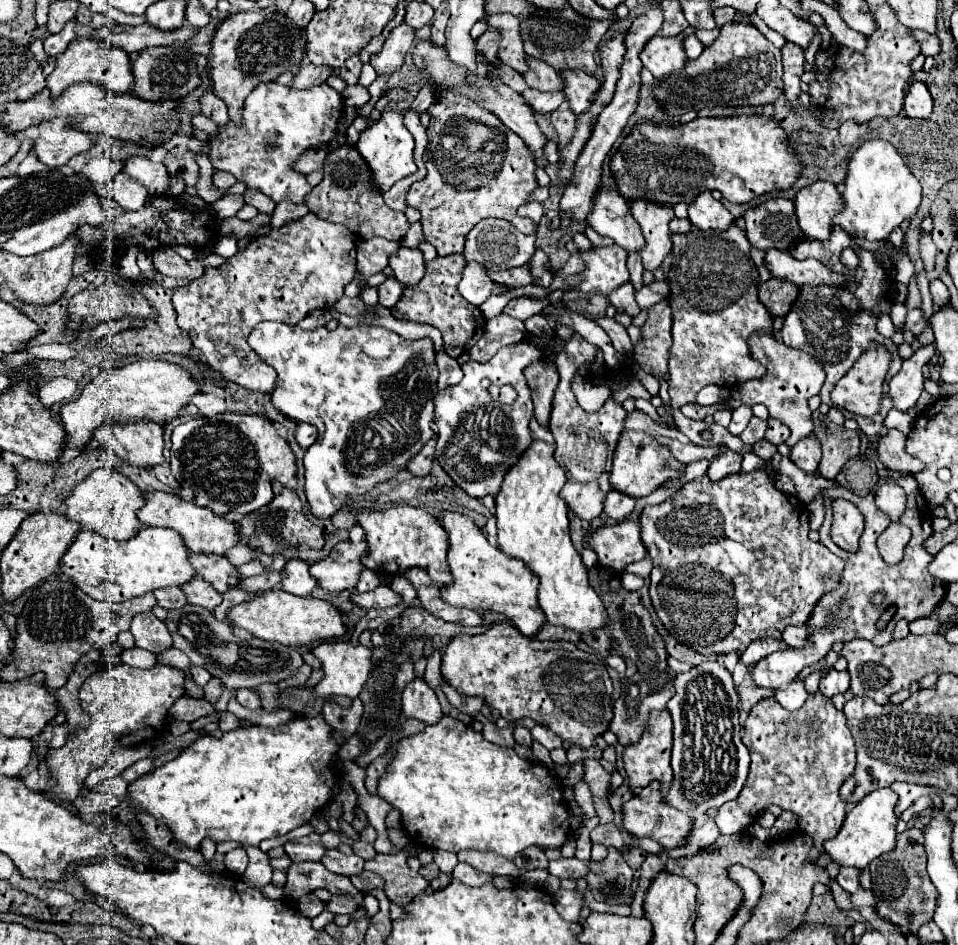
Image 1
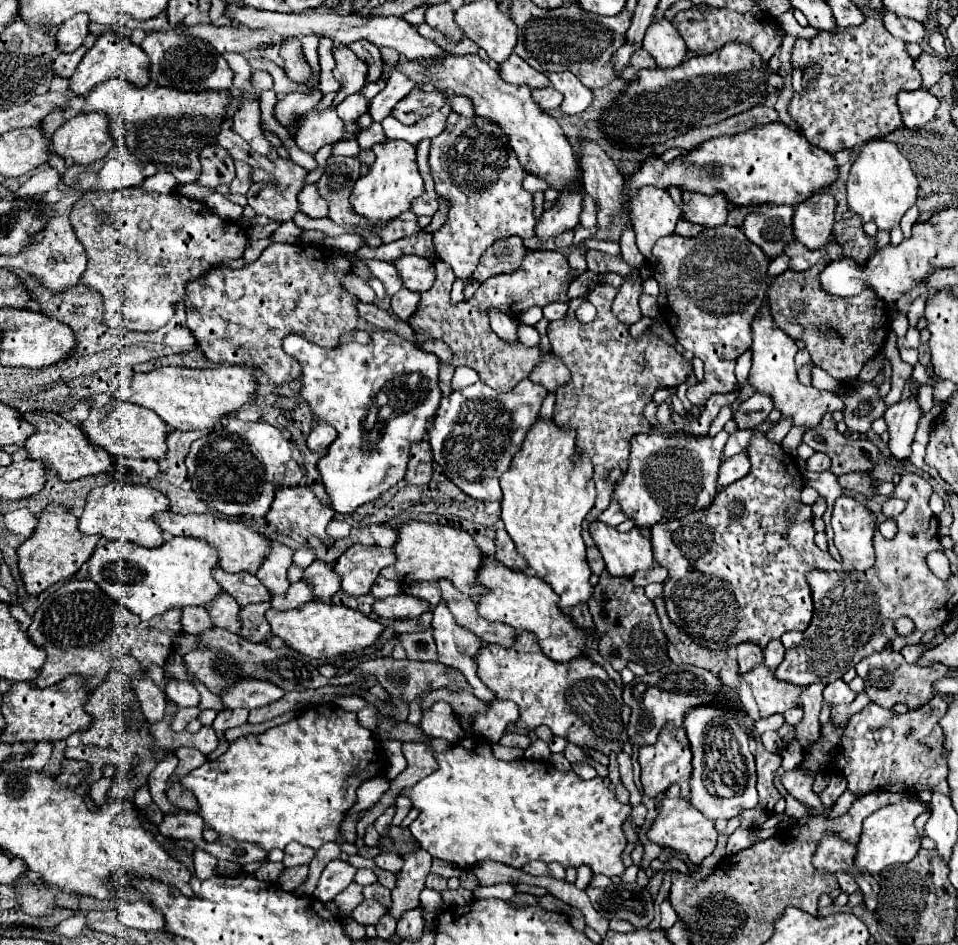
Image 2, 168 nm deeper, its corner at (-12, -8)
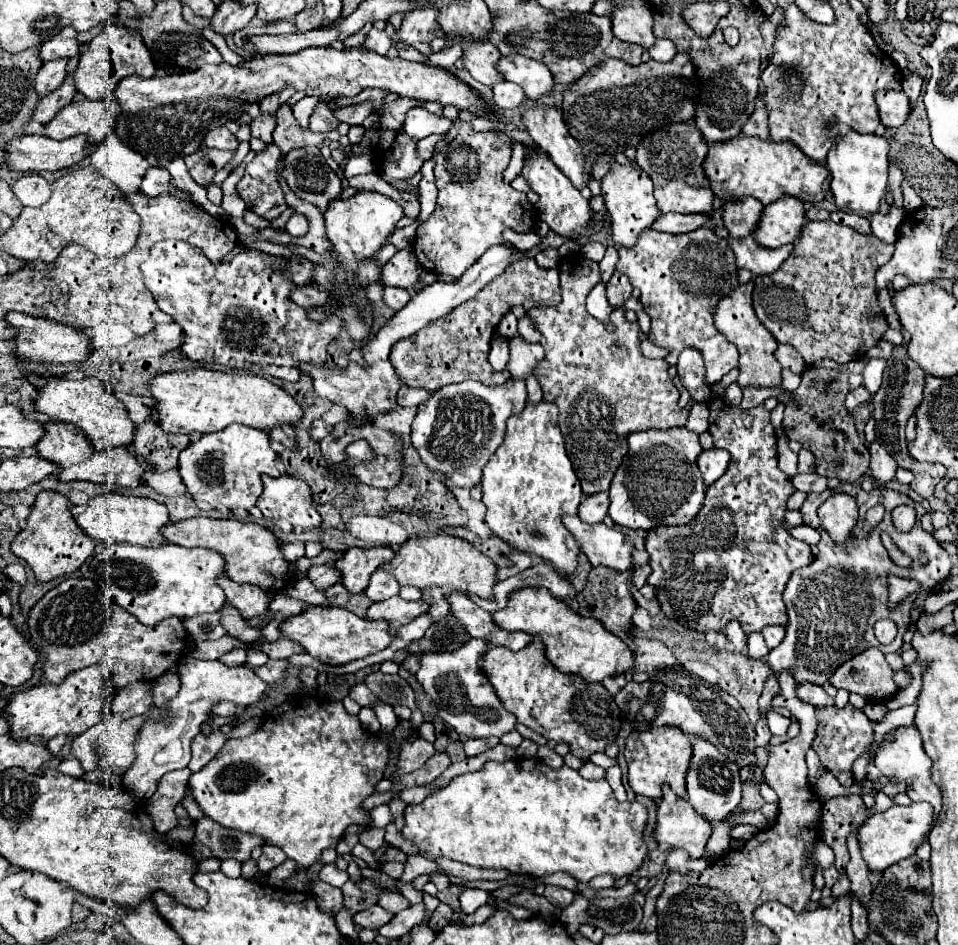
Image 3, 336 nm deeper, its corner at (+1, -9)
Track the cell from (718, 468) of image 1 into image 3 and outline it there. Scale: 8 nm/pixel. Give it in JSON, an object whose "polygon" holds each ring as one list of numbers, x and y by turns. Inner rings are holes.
{"polygon":[[715,448,715,450,703,450,701,458,697,458,697,466,703,474,703,480,707,486,711,486,715,480,721,478,721,474,725,474,727,466,729,466,729,452]]}

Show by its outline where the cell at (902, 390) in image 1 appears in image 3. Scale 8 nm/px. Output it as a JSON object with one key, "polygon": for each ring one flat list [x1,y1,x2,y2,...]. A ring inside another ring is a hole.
{"polygon":[[875,440,869,444,869,452,871,452,871,464,867,470,867,476,877,484,887,484,889,480,895,478,895,470,897,470,897,462,893,462,893,458,885,452,885,448]]}

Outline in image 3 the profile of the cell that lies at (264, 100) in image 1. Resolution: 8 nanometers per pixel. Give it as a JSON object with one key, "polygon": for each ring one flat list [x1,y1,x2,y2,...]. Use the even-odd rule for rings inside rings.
{"polygon":[[307,96,307,98,301,98,301,100,295,104,295,118,297,118,297,122,299,122,303,128,309,126,309,116,313,114,317,102,319,102,317,98]]}

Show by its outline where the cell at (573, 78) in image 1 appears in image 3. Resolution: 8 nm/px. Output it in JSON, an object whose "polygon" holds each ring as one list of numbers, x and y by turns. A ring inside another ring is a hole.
{"polygon":[[519,54,501,56,497,62,497,70,505,80,521,86,527,98,535,102,541,102,543,94,547,94,555,86,549,68,545,68,537,60,531,60]]}

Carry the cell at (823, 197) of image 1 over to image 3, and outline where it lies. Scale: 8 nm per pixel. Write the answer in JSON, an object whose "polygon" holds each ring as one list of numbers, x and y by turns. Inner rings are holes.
{"polygon":[[785,196,765,206,753,238,763,248,781,248,799,238,803,224,805,204,793,196]]}

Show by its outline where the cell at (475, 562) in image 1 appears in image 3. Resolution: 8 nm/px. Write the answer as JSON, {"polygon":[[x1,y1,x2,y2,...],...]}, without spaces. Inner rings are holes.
{"polygon":[[523,588,509,596,505,610,493,614,493,620,505,630,521,630,539,636,545,642,545,652,551,664,565,674,577,674,585,682,603,682,609,676,627,674,635,668,631,648,595,618,585,618,565,606,563,600,551,596,547,588]]}

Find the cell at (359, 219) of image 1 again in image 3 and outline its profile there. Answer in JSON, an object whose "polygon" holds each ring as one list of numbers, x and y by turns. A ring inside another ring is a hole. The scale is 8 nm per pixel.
{"polygon":[[317,146,289,150,289,154,283,156,285,168,281,176,299,198,325,210,341,192,341,180,329,166,323,166,319,158]]}

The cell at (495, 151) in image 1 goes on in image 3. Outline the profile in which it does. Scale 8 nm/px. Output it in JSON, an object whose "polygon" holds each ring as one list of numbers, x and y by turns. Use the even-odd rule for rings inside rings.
{"polygon":[[455,120,453,128,447,132,447,138,437,144,433,152,435,160,435,184,439,190,435,212,417,228,413,252,419,264,425,270,435,274,449,274,459,278,465,268,469,268,485,250,491,246,503,244,503,230,511,228,515,232,531,232,535,228,535,214,533,206,529,204,525,192,517,192,511,184,505,184,503,170,509,166,511,160,511,146,513,140,501,132,475,132,471,122]]}

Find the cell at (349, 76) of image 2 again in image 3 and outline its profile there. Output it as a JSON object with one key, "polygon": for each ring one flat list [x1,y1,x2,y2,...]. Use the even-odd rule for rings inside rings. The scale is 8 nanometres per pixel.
{"polygon":[[321,100,319,106,315,108,313,116,309,118,309,130,311,132,331,132,337,128,337,118,333,116,333,110,327,108,329,100]]}

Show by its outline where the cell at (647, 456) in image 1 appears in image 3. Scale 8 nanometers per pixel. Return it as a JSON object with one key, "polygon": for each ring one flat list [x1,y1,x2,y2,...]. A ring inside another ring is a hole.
{"polygon":[[669,428,669,430,645,430,635,432,629,438,629,452,625,454,621,466,617,468,611,488,609,488,609,516,617,526,631,530,653,530,657,526,681,526,689,524,701,510,705,500,705,484,697,468,697,456,701,454,699,436,687,428]]}

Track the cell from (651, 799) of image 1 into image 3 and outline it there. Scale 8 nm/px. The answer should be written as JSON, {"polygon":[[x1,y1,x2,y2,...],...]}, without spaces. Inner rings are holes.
{"polygon":[[663,786,655,828,655,840,661,846,685,848,691,858,701,858,711,832,711,824,701,818,685,798,679,798,669,786]]}

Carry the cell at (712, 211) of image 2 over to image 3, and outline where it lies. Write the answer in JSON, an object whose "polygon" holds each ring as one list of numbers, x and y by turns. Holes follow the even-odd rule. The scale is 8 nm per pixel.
{"polygon":[[675,122,663,126,655,132,645,134,637,144,635,162,643,172,647,172,655,184,655,200,663,214,707,214,711,212,713,192,709,188,709,180,703,170,703,162,707,156,707,142,693,122]]}

